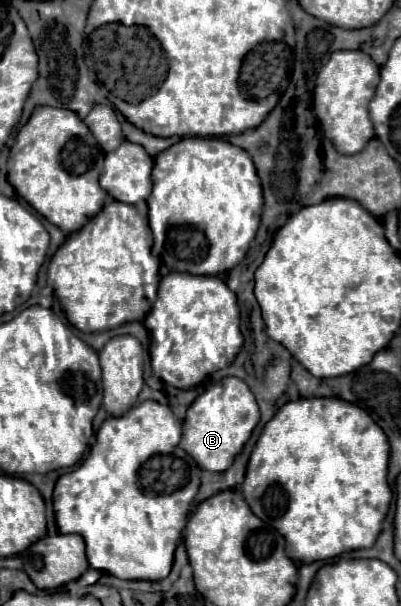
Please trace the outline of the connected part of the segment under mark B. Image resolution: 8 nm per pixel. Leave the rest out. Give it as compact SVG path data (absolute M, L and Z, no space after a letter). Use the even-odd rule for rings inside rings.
M223 378L219 384L213 384L203 394L199 394L187 410L181 448L189 452L189 456L193 456L203 470L223 472L233 464L257 422L259 408L249 386L241 378Z

